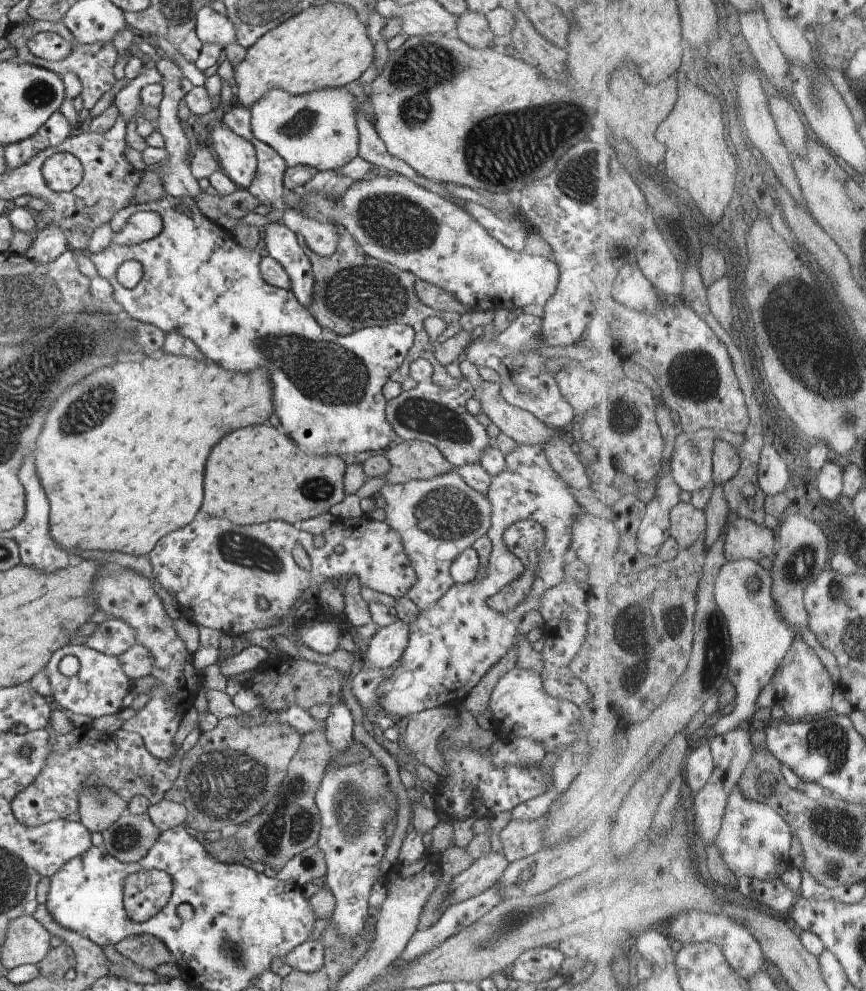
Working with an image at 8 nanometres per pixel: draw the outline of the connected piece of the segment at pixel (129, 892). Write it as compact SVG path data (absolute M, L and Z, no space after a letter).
M156 869L128 875L123 892L123 905L129 917L144 922L159 913L172 894L170 878Z

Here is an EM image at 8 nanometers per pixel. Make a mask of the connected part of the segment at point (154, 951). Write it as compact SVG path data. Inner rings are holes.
M151 934L130 935L115 944L118 953L134 961L137 965L156 969L162 963L172 964L168 947Z

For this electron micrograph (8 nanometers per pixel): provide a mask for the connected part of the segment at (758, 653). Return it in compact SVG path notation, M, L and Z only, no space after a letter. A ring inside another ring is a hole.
M754 559L729 561L720 573L716 598L726 613L730 627L733 648L730 683L736 685L739 690L739 708L732 714L725 715L712 727L715 737L737 729L744 720L753 722L752 716L759 709L758 697L772 684L773 678L800 637L799 629L790 622L785 610L781 609L781 604L775 599L774 589L773 571L766 570ZM756 578L760 582L760 587L752 592L750 581Z

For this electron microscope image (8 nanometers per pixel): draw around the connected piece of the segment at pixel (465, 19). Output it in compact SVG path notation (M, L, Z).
M467 10L459 15L456 36L472 49L486 50L493 48L495 34L489 29L487 18L480 13Z

